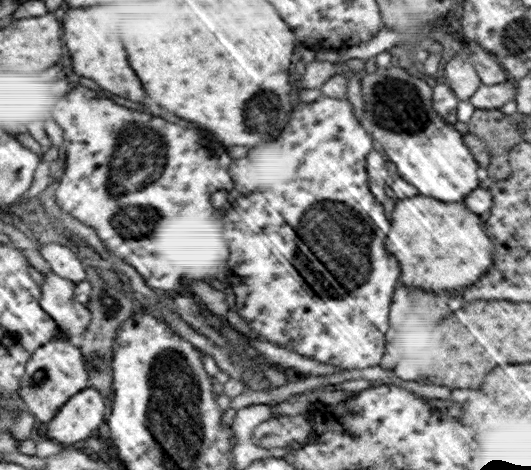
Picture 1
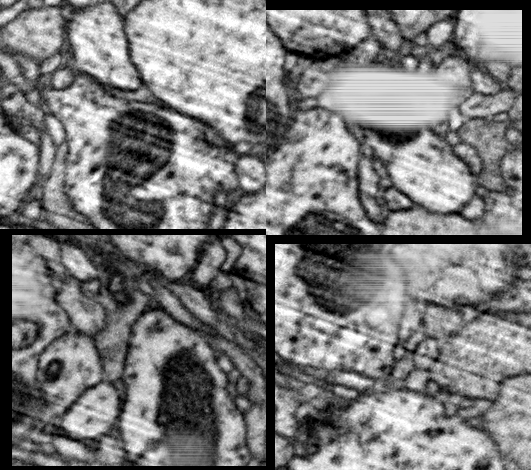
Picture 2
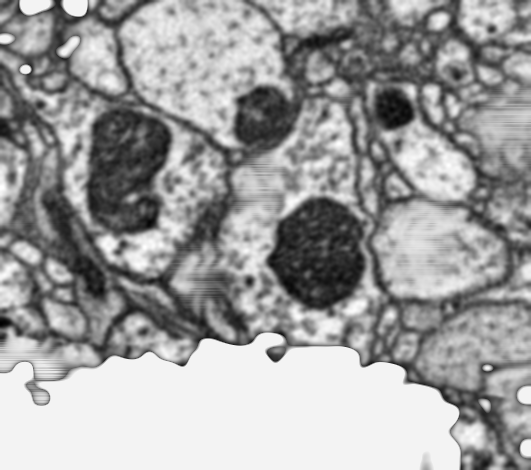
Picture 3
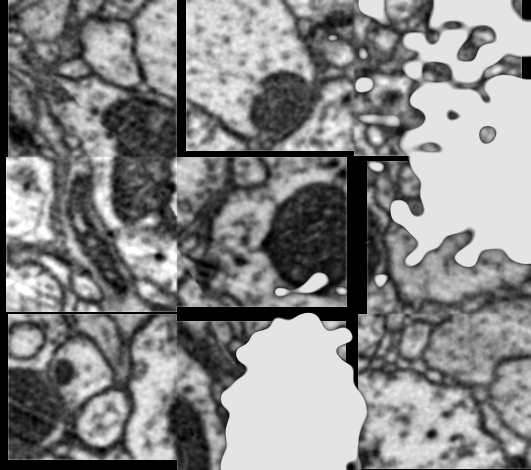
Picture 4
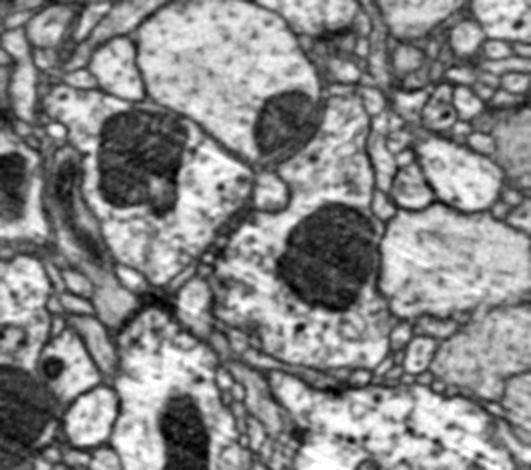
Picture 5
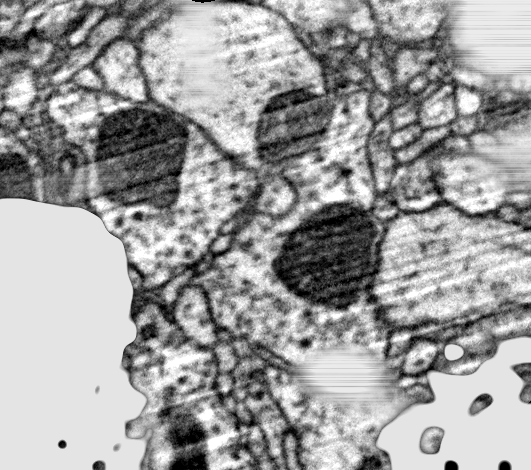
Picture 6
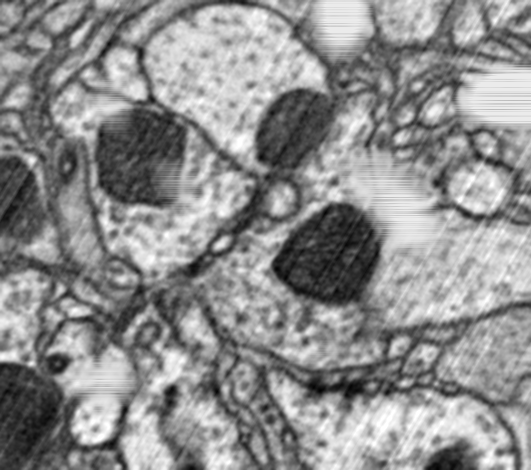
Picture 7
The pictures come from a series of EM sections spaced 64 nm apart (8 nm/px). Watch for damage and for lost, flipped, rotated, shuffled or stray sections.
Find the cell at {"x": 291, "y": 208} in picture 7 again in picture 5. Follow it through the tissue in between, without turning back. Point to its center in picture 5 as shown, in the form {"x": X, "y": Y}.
{"x": 270, "y": 194}

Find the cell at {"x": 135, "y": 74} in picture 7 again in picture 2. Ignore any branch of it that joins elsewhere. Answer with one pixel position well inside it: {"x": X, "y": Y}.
{"x": 96, "y": 35}

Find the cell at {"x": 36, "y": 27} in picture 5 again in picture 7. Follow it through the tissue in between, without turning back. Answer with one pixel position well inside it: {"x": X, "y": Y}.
{"x": 72, "y": 11}

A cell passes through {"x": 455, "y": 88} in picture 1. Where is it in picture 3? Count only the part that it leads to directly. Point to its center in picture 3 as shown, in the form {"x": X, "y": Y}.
{"x": 453, "y": 64}

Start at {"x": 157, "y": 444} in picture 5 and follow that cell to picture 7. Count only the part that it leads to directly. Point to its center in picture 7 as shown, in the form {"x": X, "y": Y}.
{"x": 183, "y": 458}

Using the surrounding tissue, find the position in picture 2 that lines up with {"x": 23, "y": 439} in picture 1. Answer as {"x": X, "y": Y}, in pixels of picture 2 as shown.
{"x": 34, "y": 434}

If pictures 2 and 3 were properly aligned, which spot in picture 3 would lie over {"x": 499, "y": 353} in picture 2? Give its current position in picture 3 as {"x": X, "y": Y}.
{"x": 478, "y": 343}

